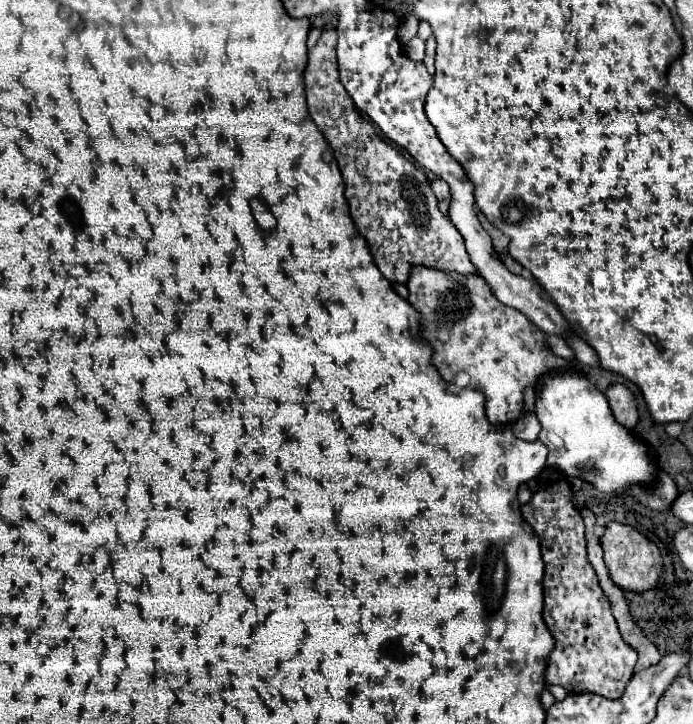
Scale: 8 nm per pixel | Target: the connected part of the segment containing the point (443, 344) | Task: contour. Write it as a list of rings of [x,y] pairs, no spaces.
[[[418,265],[418,269],[410,269],[410,281],[408,287],[408,303],[420,313],[420,335],[434,347],[432,365],[440,373],[440,377],[448,383],[450,391],[458,391],[454,387],[454,377],[460,371],[466,371],[470,375],[470,387],[484,393],[486,397],[486,417],[492,425],[512,423],[516,421],[524,409],[522,409],[522,391],[526,385],[534,385],[540,375],[562,369],[568,363],[554,355],[548,345],[544,333],[530,325],[530,319],[526,319],[518,309],[510,309],[508,305],[502,305],[482,277],[478,275],[460,275],[460,273],[442,273],[442,269],[426,269],[424,265]]]

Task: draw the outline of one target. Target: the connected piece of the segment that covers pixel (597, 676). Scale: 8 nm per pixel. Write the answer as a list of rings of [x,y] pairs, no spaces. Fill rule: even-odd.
[[[546,467],[538,475],[538,491],[532,499],[520,507],[522,517],[534,529],[540,539],[542,557],[544,557],[544,623],[554,637],[554,649],[548,657],[548,665],[544,671],[546,683],[562,685],[568,693],[598,693],[604,697],[618,697],[622,695],[626,683],[634,675],[634,667],[638,661],[638,653],[622,641],[618,633],[618,623],[614,621],[610,601],[602,593],[598,575],[594,573],[588,557],[586,557],[586,541],[584,541],[584,521],[580,511],[572,501],[572,487],[562,471]]]

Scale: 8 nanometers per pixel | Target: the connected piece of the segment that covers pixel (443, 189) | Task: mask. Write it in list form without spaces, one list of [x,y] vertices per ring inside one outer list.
[[[434,179],[432,183],[432,191],[438,199],[438,209],[442,211],[442,215],[448,215],[448,205],[450,205],[450,189],[442,179]]]

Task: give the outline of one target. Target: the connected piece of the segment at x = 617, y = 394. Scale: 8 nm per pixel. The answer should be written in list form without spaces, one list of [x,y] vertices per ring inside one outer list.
[[[614,383],[604,391],[604,395],[610,403],[614,419],[626,429],[634,429],[634,425],[638,423],[638,409],[636,409],[636,401],[632,393],[624,385]]]

